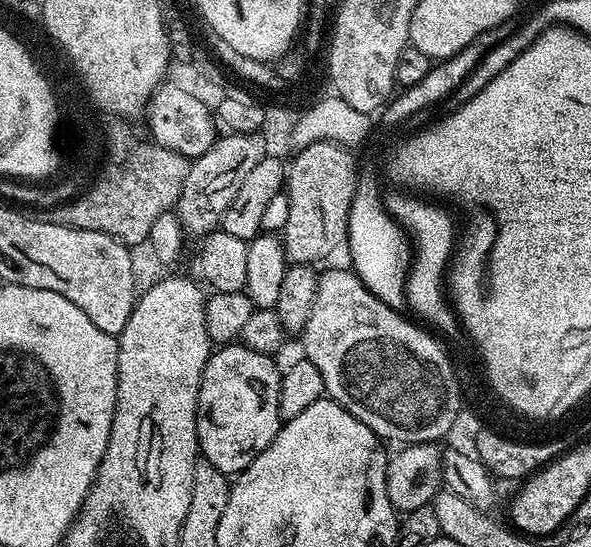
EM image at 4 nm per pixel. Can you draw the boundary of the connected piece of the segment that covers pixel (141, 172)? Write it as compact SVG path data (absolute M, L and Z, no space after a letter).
M115 119L114 124L114 145L109 145L108 160L110 165L101 169L100 175L90 184L86 191L79 193L73 200L58 207L49 209L48 218L53 224L72 226L76 230L96 230L116 238L124 245L135 246L134 244L145 245L150 238L150 231L156 218L160 214L171 211L177 205L180 198L180 190L184 190L184 178L188 178L190 160L181 156L176 150L168 150L164 146L151 142L149 139L141 140L134 133L133 123L125 119Z

